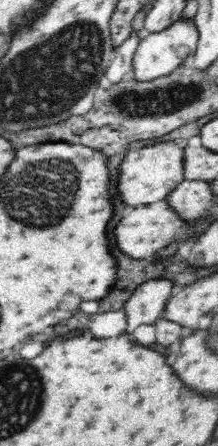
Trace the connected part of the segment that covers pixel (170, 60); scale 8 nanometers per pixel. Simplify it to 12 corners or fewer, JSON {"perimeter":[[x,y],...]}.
{"perimeter":[[181,19],[140,40],[134,80],[172,75],[194,56],[199,33]]}

